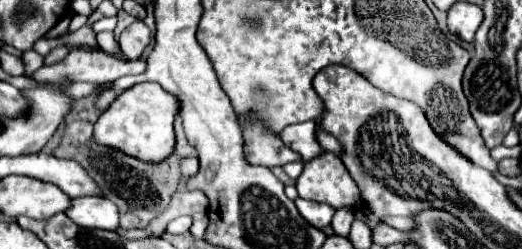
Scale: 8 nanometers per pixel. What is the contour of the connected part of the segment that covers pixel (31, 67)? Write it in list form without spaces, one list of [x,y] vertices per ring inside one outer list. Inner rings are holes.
[[[31,49],[31,51],[25,51],[21,59],[23,59],[23,65],[25,65],[25,75],[27,75],[27,77],[33,75],[33,73],[43,65],[43,57],[37,55],[33,49]]]

